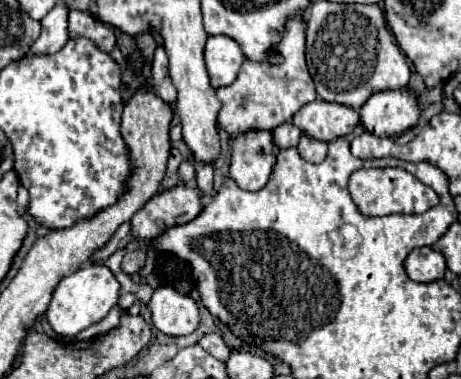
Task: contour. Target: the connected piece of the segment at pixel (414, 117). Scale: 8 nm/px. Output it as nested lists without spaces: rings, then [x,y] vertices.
[[[390,89],[372,95],[360,109],[362,125],[378,137],[398,137],[420,119],[422,107],[410,89]]]

